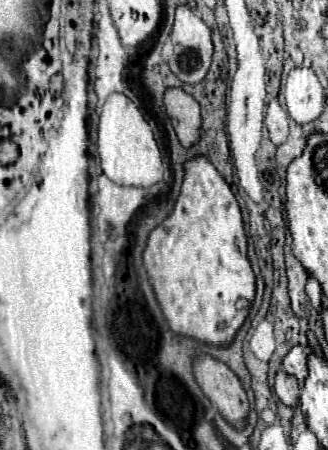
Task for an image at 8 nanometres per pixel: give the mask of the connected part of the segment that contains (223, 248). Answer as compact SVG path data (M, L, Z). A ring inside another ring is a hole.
M197 157L185 163L181 195L173 213L157 229L151 231L143 261L163 315L177 335L185 335L221 349L231 345L255 299L255 275L247 259L247 235L243 229L239 203L231 193L231 187L205 157Z

